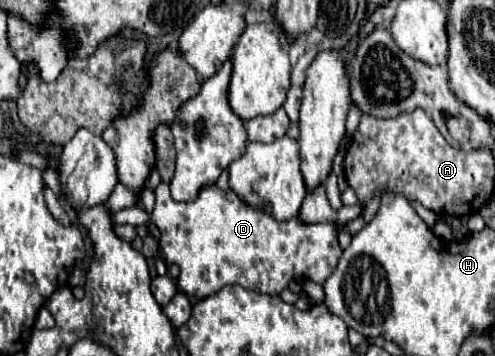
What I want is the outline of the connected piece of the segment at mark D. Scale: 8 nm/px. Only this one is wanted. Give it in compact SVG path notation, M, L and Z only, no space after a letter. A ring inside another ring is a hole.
M160 182L152 214L142 208L124 208L114 212L112 222L136 226L136 220L148 218L154 220L162 234L160 250L164 260L180 266L180 290L194 300L206 298L226 284L238 284L246 290L258 290L262 294L280 294L290 280L302 278L324 284L336 270L342 254L332 222L310 226L302 224L298 218L278 222L270 214L246 206L232 190L222 192L218 186L204 188L192 202L176 202L170 196L168 184ZM248 268L258 270L256 284L248 282Z

